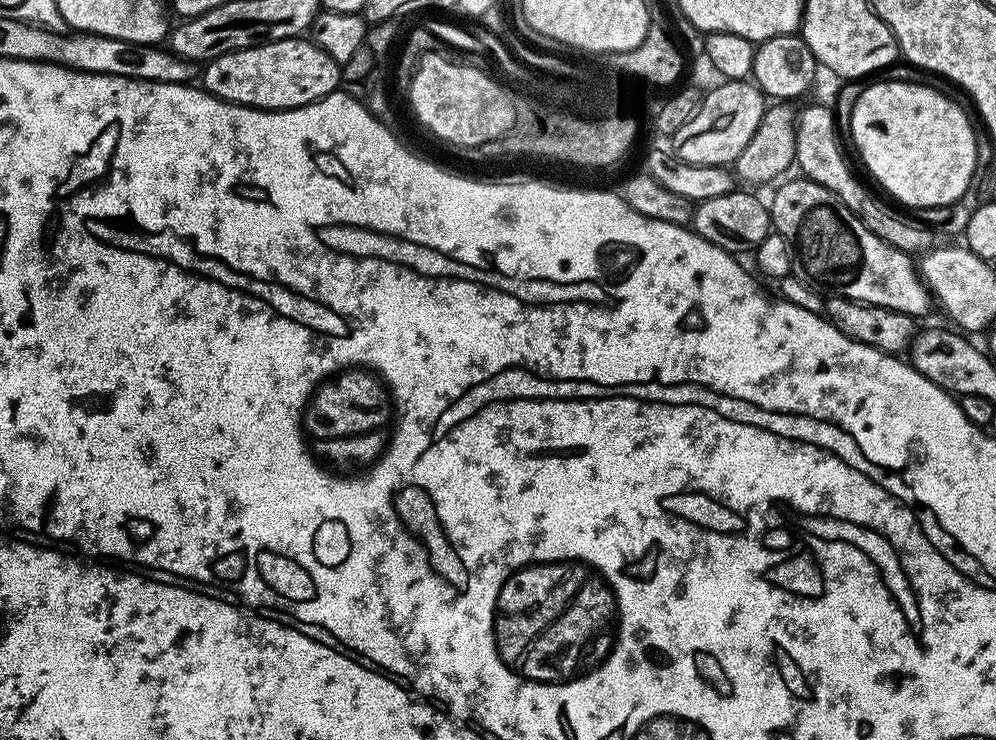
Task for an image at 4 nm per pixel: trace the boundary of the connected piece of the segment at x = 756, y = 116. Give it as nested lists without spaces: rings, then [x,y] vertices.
[[[729,80],[724,86],[709,91],[701,100],[701,109],[692,121],[686,122],[675,134],[674,152],[687,164],[731,165],[746,150],[746,142],[754,138],[758,122],[766,107],[766,97],[755,83],[748,80]]]

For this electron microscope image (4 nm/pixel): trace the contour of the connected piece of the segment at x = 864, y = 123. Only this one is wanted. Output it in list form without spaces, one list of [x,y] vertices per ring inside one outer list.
[[[877,80],[877,84],[869,83],[864,87],[852,111],[850,133],[861,162],[868,167],[869,174],[893,196],[893,201],[901,200],[905,204],[905,209],[952,204],[968,189],[972,176],[976,174],[977,129],[972,129],[962,105],[955,104],[946,93],[928,84],[916,84],[912,80]]]

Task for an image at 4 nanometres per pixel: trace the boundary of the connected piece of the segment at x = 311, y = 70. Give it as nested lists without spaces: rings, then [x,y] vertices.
[[[311,39],[279,40],[215,56],[203,65],[202,87],[212,96],[232,104],[245,104],[247,108],[302,108],[331,97],[335,93],[332,91],[341,87],[341,67]]]

